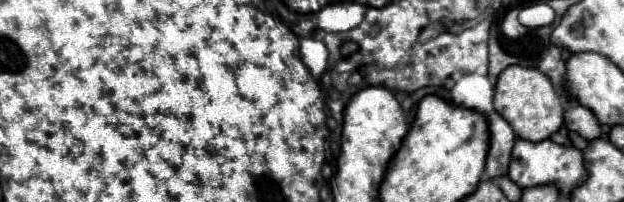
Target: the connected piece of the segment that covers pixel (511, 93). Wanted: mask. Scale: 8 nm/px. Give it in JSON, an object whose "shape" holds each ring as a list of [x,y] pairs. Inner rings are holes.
{"shape":[[[508,66],[508,70],[500,74],[496,82],[494,110],[512,126],[514,134],[520,140],[530,140],[530,142],[548,140],[554,132],[558,132],[564,114],[560,94],[552,86],[548,76],[536,68],[522,68],[522,66]]]}

